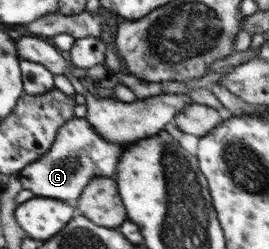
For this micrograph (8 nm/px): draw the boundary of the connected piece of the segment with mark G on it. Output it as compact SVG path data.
M73 117L60 129L51 151L40 160L23 168L17 176L23 183L24 189L31 190L36 197L63 200L75 206L88 187L87 184L97 176L116 176L121 156L127 152L127 146L131 145L111 143L93 129L93 125L86 117Z

